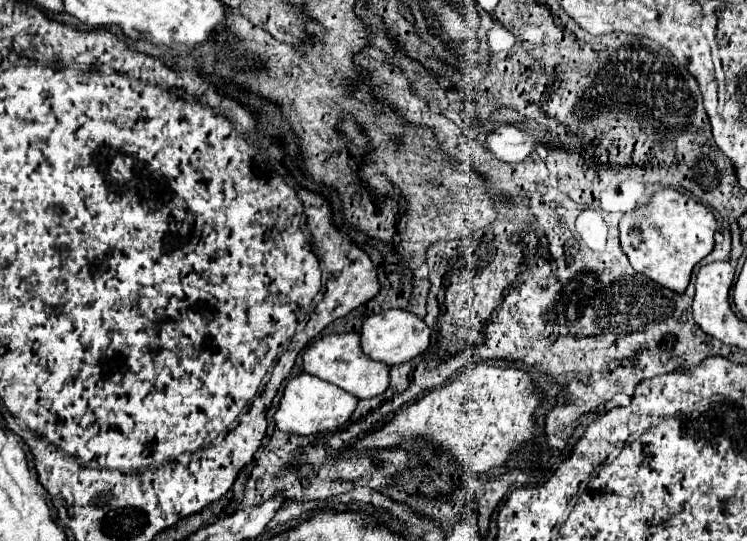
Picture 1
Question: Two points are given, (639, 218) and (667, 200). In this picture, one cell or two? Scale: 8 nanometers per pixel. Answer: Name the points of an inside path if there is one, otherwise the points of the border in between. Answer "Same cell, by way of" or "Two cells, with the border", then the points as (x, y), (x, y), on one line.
Same cell, by way of (655, 215)

